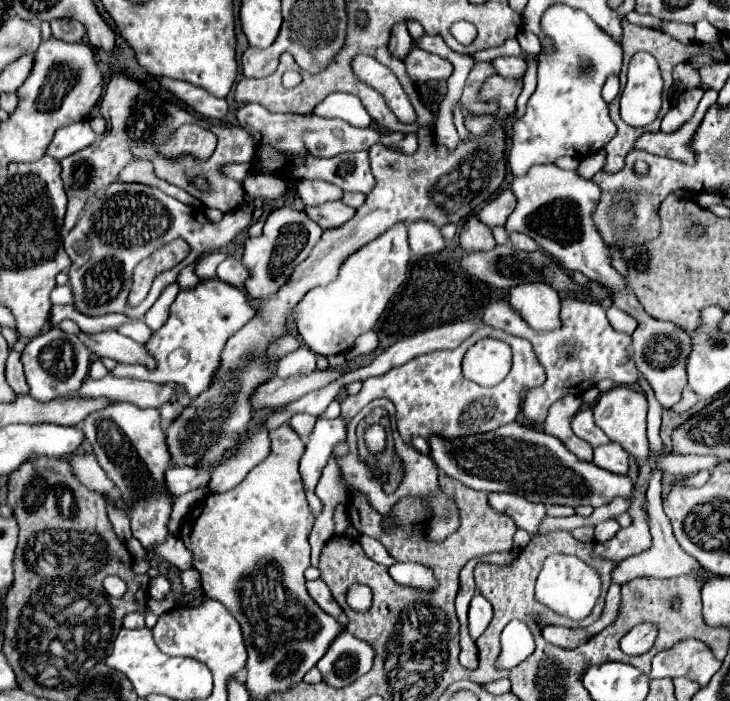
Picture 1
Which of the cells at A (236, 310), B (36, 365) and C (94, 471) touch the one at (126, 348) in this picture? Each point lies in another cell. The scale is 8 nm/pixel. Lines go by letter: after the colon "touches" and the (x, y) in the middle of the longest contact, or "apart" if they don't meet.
A: touches (141, 364)
B: touches (85, 345)
C: apart

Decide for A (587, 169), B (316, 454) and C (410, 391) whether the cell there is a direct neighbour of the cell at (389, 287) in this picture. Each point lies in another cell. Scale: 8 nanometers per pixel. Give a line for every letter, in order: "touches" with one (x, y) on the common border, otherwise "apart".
A: apart
B: apart
C: apart

